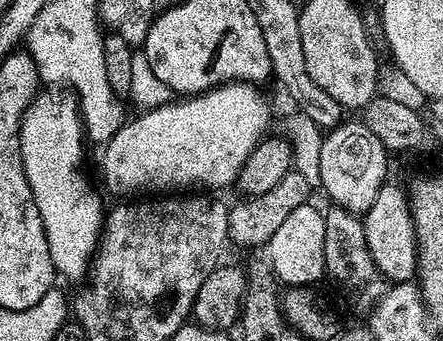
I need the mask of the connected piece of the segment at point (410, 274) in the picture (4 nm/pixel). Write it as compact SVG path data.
M389 180L379 188L379 196L375 196L371 208L363 215L363 236L371 252L371 260L375 260L375 268L379 268L386 280L396 284L414 277L417 270L417 237L404 185L396 186L393 180Z

